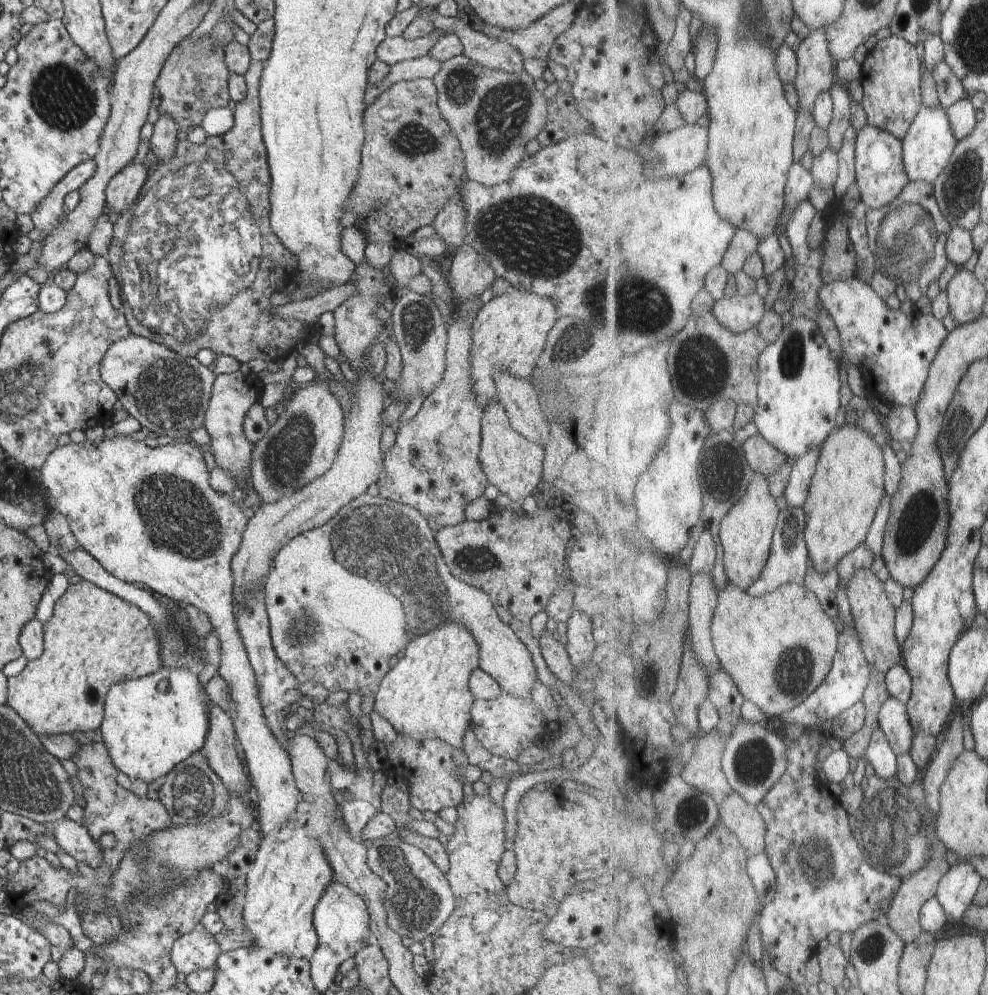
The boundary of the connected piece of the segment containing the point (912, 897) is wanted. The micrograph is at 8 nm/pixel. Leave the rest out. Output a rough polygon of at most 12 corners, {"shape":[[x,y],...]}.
{"shape":[[934,860],[904,881],[886,919],[908,944],[952,864]]}

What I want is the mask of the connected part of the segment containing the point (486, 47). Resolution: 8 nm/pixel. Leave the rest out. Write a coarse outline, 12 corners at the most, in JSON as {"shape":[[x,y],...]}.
{"shape":[[432,16],[458,36],[462,54],[483,67],[525,71],[512,45],[473,30],[458,16]]}

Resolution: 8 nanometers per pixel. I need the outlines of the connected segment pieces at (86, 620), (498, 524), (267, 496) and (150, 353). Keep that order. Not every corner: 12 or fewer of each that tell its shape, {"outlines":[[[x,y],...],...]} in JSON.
{"outlines":[[[90,581],[7,678],[39,736],[95,731],[112,685],[162,667],[149,615]],[[492,509],[435,533],[452,576],[512,613],[537,678],[564,700],[532,636],[575,536],[568,518]],[[324,381],[253,447],[264,503],[330,470],[344,412]],[[130,334],[102,380],[151,432],[189,440],[215,376]]]}

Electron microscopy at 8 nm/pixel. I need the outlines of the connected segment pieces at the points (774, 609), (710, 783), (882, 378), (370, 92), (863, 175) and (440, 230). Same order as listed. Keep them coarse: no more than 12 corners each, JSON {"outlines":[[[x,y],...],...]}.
{"outlines":[[[806,584],[721,591],[713,635],[781,717],[833,671],[838,620]],[[737,724],[707,733],[681,774],[720,804],[735,792],[724,757]],[[873,284],[822,298],[885,400],[916,408],[951,335],[932,313],[892,310]],[[430,55],[391,65],[386,79],[368,85],[365,103],[400,81],[433,79],[441,62]],[[869,124],[857,182],[874,210],[912,181],[905,139]],[[459,192],[431,225],[446,246],[462,246],[465,210]]]}

